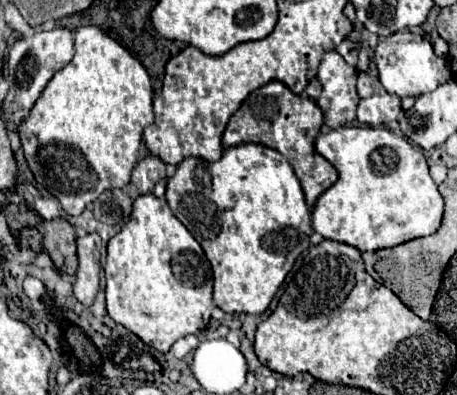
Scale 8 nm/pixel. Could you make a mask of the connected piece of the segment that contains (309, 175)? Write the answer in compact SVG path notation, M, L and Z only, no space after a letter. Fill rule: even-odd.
M273 80L257 88L255 92L251 92L243 100L239 110L231 116L223 132L223 148L229 148L241 142L257 142L279 150L293 166L295 176L299 178L301 188L305 192L307 206L313 208L319 194L323 194L339 178L337 170L315 150L313 140L319 136L321 126L323 126L323 114L317 102L313 102L307 96L297 96L283 82Z

